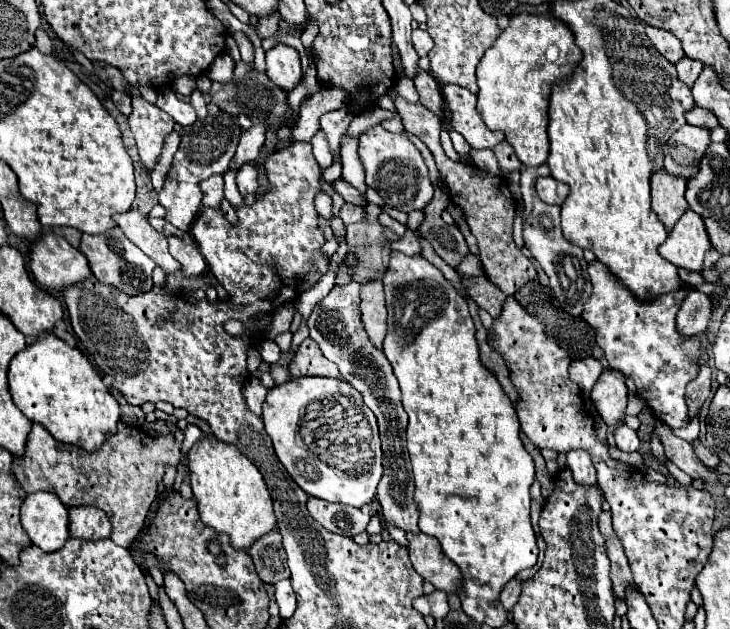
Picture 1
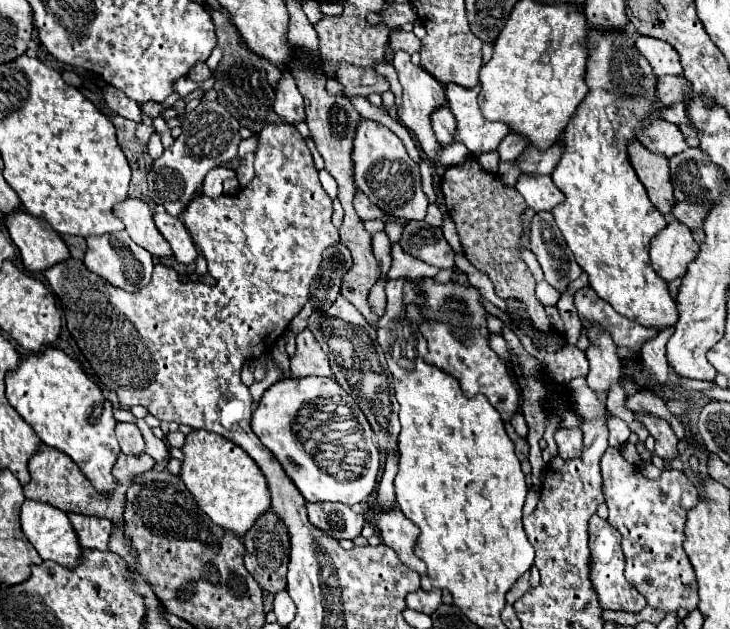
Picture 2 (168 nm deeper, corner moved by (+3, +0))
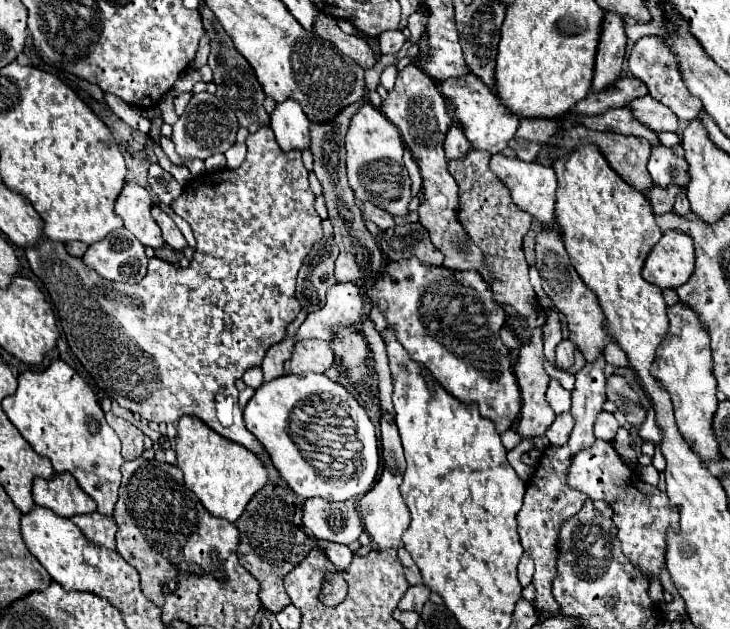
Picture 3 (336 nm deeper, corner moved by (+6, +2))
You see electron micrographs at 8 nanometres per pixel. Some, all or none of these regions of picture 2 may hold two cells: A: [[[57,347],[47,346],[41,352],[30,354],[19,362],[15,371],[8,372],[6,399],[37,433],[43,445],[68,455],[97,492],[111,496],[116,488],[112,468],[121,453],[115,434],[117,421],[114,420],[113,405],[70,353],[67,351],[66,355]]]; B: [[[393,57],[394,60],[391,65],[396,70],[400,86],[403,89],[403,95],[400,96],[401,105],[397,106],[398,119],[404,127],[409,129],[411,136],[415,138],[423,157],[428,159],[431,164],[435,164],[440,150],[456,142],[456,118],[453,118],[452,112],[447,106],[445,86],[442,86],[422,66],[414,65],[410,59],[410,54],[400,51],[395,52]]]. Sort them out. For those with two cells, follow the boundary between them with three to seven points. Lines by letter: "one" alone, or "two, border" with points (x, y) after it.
A: one
B: two, border (446, 106), (440, 106), (430, 116), (432, 130), (441, 148)

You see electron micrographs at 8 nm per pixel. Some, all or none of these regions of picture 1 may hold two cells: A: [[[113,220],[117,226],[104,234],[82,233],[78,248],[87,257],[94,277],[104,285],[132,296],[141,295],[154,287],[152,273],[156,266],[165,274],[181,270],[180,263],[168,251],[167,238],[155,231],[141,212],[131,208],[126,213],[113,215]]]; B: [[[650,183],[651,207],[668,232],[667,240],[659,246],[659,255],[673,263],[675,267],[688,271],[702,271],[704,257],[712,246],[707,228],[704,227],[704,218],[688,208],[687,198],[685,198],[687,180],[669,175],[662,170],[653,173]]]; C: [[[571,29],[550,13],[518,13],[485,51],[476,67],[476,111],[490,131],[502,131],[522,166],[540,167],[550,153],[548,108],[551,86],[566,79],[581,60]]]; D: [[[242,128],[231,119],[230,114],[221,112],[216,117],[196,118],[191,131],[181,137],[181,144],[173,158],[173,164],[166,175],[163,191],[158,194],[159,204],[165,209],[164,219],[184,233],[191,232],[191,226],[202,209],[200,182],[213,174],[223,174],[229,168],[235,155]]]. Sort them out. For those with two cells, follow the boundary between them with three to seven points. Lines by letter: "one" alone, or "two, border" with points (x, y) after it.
A: two, border (117, 226), (136, 245), (156, 265)
B: two, border (688, 208), (677, 219), (669, 232)
C: one
D: one

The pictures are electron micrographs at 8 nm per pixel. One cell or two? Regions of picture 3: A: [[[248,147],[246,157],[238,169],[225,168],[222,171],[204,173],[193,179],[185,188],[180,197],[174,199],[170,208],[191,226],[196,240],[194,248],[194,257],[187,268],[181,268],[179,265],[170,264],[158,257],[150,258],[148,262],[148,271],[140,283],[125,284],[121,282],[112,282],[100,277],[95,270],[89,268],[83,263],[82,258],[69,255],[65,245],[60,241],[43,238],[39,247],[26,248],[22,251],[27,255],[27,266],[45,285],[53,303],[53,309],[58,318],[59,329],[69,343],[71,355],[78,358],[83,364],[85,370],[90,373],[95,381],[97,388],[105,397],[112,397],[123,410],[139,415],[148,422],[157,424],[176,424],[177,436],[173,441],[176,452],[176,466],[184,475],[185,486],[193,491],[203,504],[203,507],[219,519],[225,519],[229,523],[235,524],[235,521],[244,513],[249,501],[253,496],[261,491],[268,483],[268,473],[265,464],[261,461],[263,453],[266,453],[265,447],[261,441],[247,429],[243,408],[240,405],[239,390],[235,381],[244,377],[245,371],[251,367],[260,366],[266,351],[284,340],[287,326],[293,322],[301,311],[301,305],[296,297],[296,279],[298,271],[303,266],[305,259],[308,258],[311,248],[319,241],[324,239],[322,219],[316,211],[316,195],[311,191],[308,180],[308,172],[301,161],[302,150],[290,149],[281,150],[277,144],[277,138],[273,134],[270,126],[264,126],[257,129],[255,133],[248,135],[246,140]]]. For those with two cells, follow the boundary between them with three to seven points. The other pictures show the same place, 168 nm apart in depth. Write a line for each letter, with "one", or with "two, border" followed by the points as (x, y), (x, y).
A: two, border (176, 424), (186, 414), (196, 415), (216, 432), (242, 444), (259, 458)

